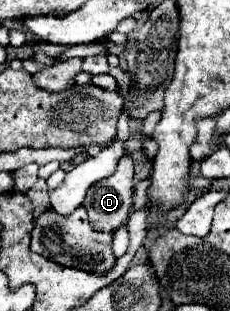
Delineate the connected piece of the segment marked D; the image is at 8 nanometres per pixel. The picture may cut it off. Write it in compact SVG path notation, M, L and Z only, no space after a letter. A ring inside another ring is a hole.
M125 154L115 172L87 190L83 202L91 228L97 232L115 232L131 214L133 206L133 160Z

